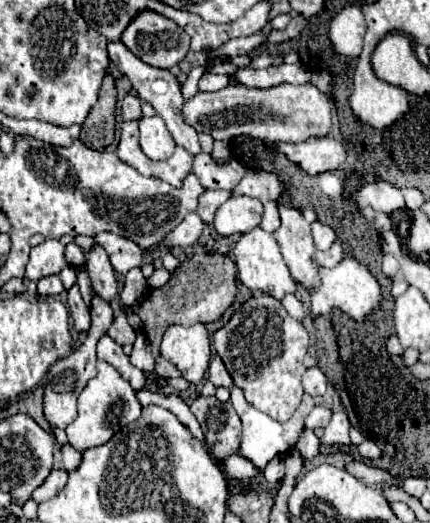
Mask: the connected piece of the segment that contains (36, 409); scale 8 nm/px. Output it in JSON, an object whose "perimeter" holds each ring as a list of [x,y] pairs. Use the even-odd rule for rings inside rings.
{"perimeter":[[[36,386],[24,400],[20,400],[20,410],[26,412],[28,416],[32,416],[38,424],[42,424],[42,429],[50,433],[52,432],[52,428],[46,422],[44,412],[42,412],[42,394],[44,394],[44,388]]]}

